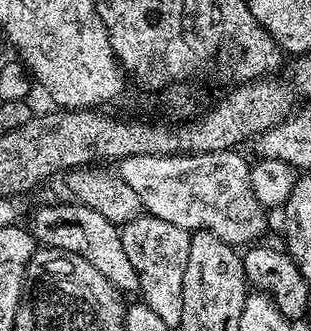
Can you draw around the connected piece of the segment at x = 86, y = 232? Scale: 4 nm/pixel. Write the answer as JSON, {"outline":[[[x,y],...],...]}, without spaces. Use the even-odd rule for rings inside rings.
{"outline":[[[79,203],[71,204],[40,205],[37,209],[35,206],[30,213],[32,236],[41,246],[58,248],[83,257],[122,294],[139,294],[138,271],[134,271],[134,263],[130,263],[130,258],[126,255],[126,247],[122,247],[122,235],[117,225],[110,223],[110,219],[105,219],[103,215],[98,215],[98,211],[94,211],[94,207],[86,207]]]}

